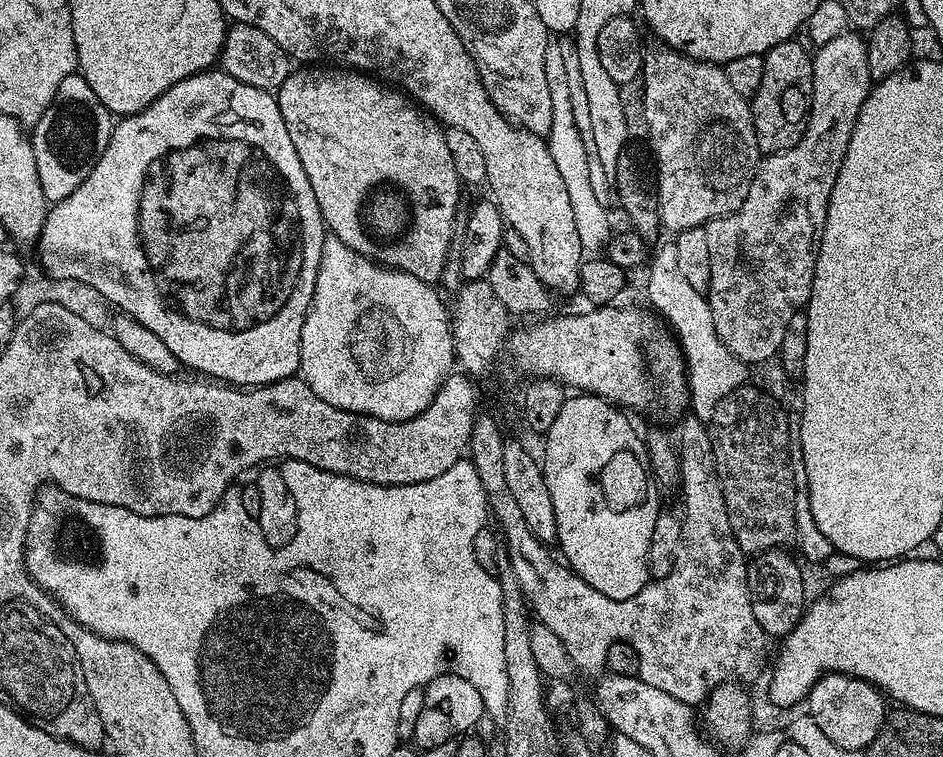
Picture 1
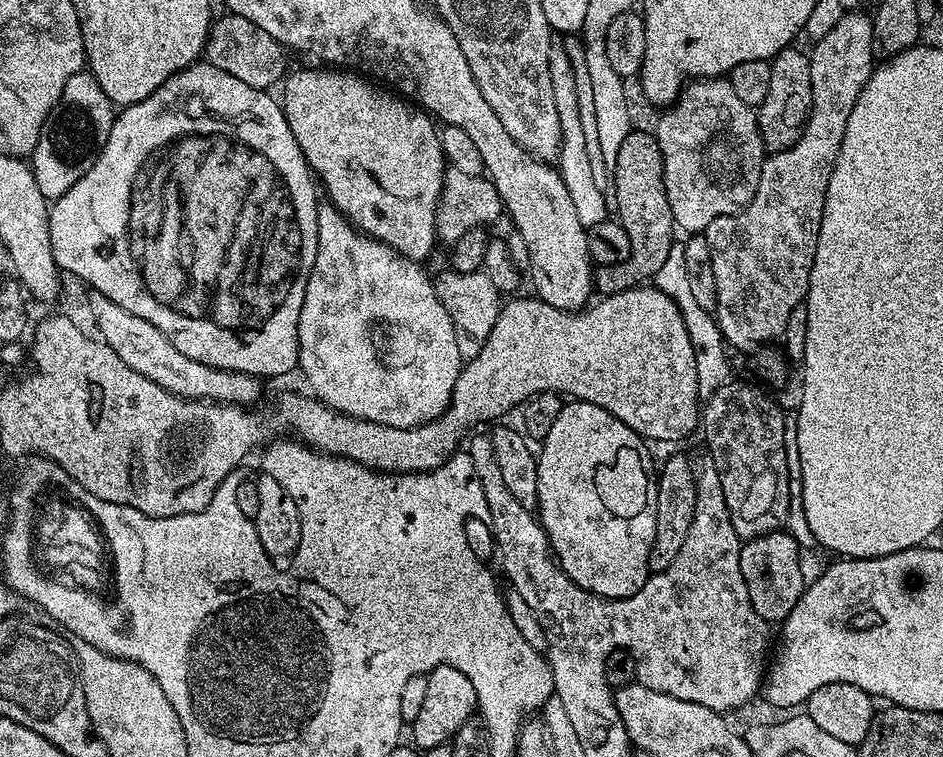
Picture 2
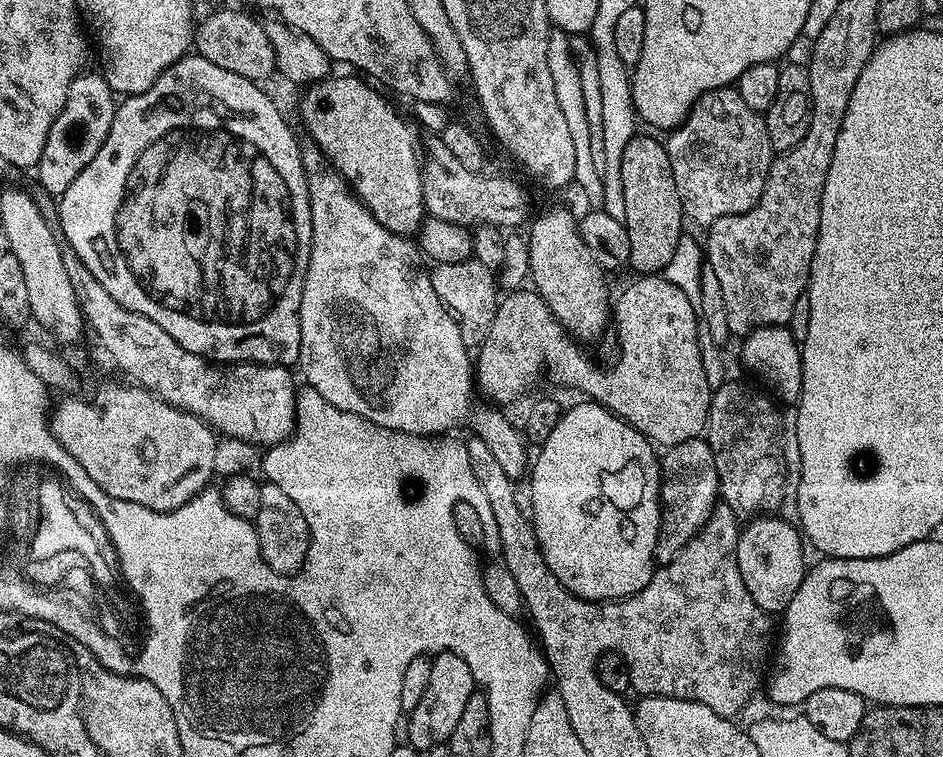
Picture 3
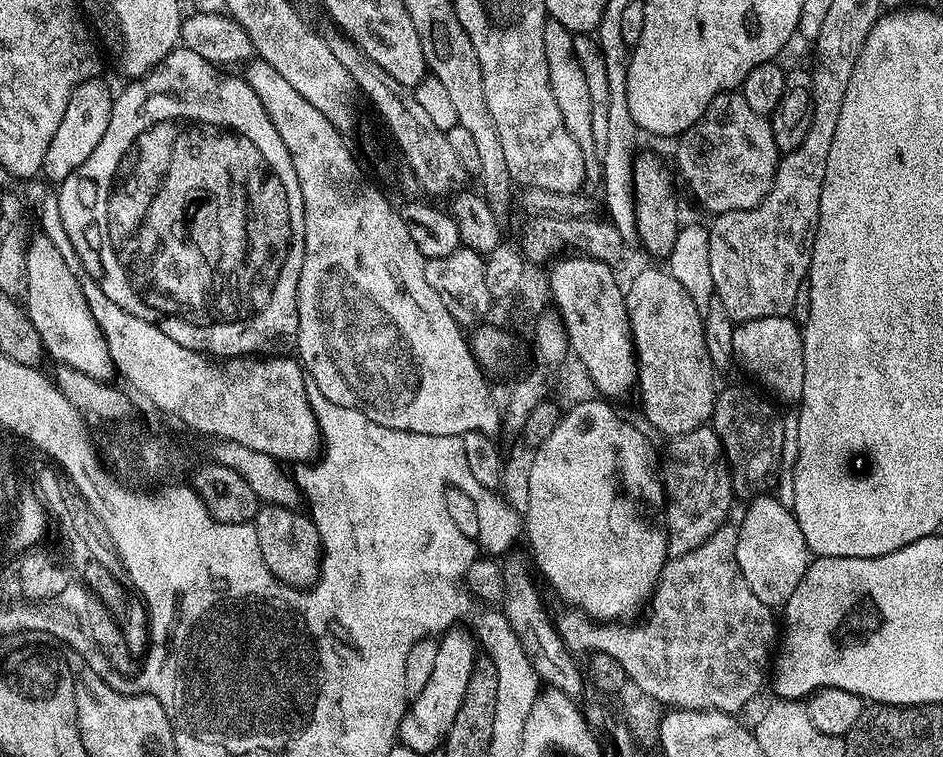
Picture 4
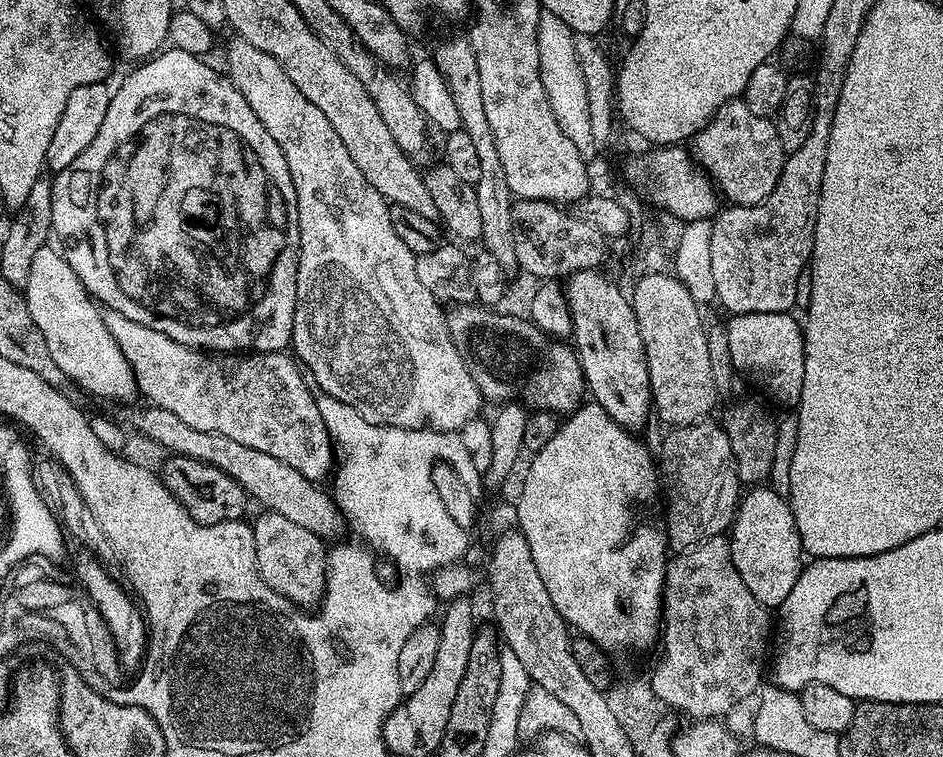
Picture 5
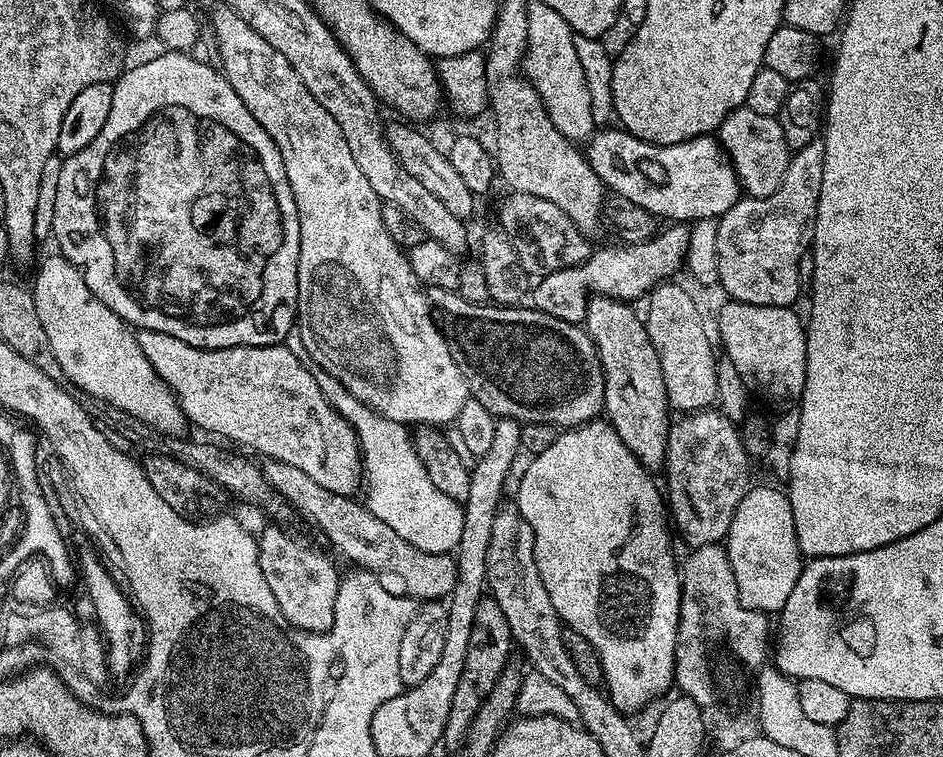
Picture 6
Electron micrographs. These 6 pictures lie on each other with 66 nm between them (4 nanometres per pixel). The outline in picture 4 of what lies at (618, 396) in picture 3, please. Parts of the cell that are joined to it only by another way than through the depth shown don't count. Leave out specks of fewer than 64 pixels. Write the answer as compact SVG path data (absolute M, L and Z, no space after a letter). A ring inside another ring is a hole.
M663 267L648 268L645 272L638 273L633 284L626 288L624 292L624 305L628 307L628 322L632 327L632 344L636 347L636 384L638 385L638 392L640 388L640 408L644 411L649 426L657 428L664 435L664 438L675 438L682 434L690 434L690 430L705 427L712 419L712 407L718 395L718 387L716 388L717 373L710 362L710 354L706 354L706 338L704 337L704 321L701 309L692 301L690 294L682 286L682 282L674 279Z

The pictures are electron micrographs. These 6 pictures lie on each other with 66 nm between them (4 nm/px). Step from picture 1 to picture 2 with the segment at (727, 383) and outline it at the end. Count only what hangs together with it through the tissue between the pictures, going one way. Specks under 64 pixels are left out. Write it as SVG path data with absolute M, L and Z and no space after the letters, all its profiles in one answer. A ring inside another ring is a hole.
M675 242L670 246L666 262L655 276L654 286L676 303L686 322L686 334L690 334L690 346L694 346L694 367L698 370L698 390L701 397L714 395L726 383L727 376L724 375L728 372L729 349L725 345L720 327L716 325L713 313L694 302L694 293L690 291L690 278L686 274L683 243Z

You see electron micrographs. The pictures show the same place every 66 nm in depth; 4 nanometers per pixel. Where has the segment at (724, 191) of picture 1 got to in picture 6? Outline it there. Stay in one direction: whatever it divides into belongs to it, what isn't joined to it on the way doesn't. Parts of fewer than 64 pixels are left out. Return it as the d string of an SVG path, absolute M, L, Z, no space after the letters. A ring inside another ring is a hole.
M746 106L735 108L721 122L718 139L732 161L732 168L740 180L741 189L749 197L769 196L774 194L774 190L778 190L788 169L790 149L786 142L786 134L782 134L782 126L776 116L754 114L754 110Z

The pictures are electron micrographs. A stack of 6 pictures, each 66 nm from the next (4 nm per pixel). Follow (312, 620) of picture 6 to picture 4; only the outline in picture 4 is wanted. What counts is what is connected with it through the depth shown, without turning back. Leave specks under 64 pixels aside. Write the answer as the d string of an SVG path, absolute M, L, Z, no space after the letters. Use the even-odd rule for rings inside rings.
M264 504L258 510L254 521L258 550L262 550L262 562L274 574L274 578L292 588L309 589L320 576L322 545L316 523L311 515L300 513L296 508L277 504Z

